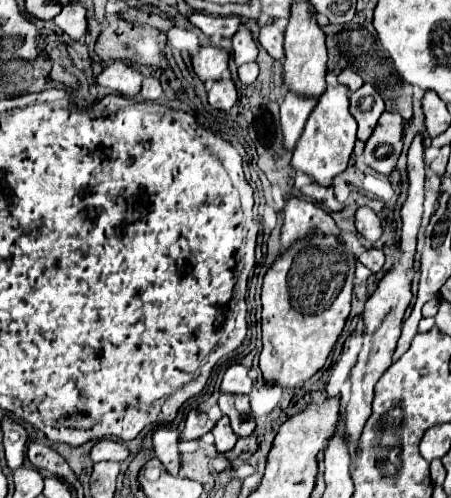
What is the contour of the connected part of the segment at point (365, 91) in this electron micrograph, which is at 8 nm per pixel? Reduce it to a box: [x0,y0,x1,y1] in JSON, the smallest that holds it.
[351,82,385,142]

